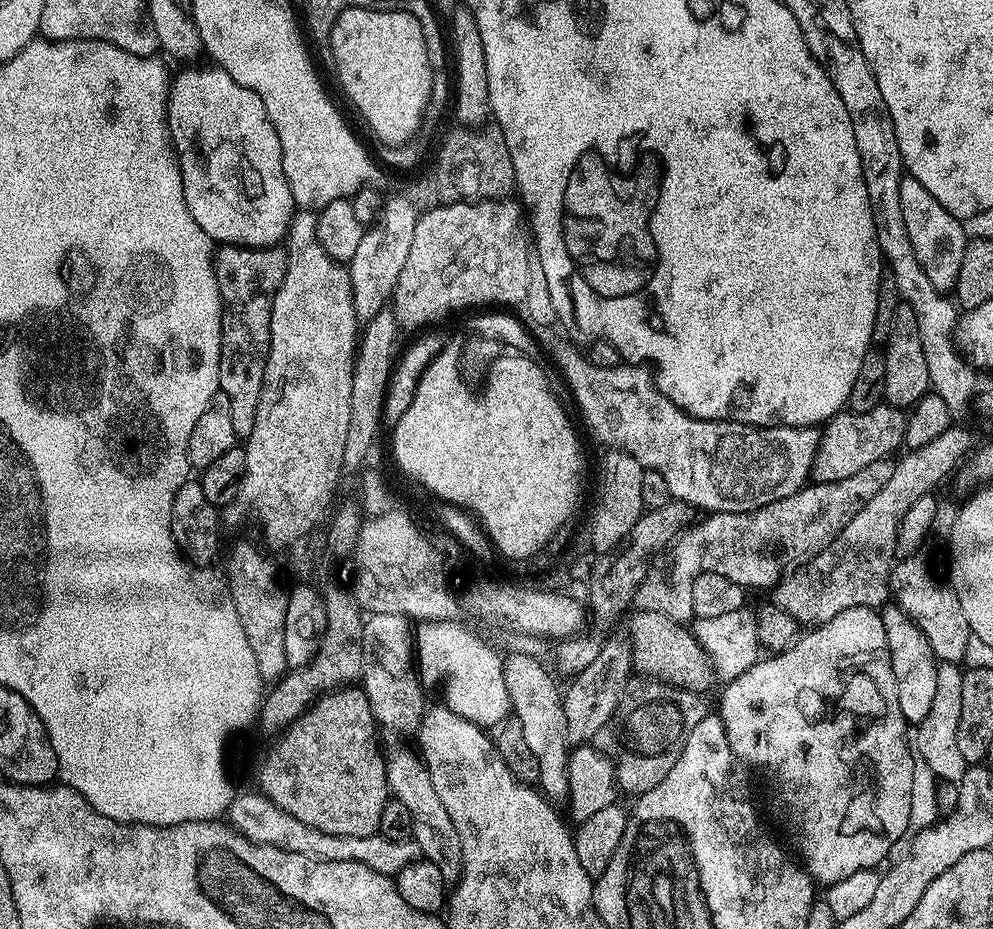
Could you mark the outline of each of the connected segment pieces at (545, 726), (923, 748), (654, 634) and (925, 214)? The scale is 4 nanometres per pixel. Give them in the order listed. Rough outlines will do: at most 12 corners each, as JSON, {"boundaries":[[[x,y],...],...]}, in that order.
{"boundaries":[[[532,656],[504,660],[511,715],[538,758],[539,791],[570,790],[562,688]],[[938,663],[930,714],[914,748],[937,781],[959,785],[960,664]],[[636,615],[634,668],[708,694],[712,659],[679,620]],[[910,175],[906,234],[939,292],[955,289],[965,225]]]}

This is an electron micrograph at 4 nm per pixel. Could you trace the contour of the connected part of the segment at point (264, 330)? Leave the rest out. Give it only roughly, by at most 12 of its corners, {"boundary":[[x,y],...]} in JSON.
{"boundary":[[220,244],[220,391],[254,430],[288,249]]}

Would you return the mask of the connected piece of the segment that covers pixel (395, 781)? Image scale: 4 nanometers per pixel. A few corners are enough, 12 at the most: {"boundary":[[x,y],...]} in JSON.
{"boundary":[[423,759],[388,765],[391,795],[412,815],[412,839],[445,885],[459,881],[462,846]]}

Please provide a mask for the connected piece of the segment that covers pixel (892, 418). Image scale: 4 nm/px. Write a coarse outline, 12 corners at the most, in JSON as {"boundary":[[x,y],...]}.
{"boundary":[[905,409],[837,412],[811,479],[850,478],[901,451]]}

